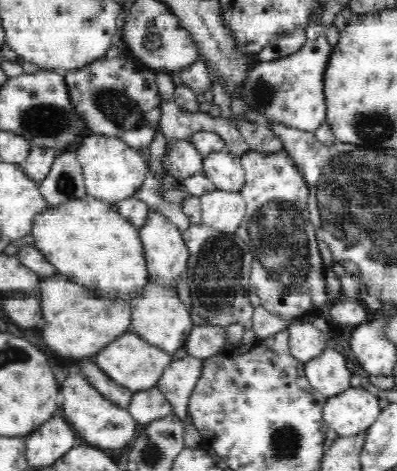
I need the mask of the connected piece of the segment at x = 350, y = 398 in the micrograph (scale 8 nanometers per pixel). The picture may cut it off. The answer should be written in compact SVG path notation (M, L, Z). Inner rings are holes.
M351 388L343 395L327 399L323 408L326 426L347 438L364 434L377 420L381 412L379 398L361 388Z

